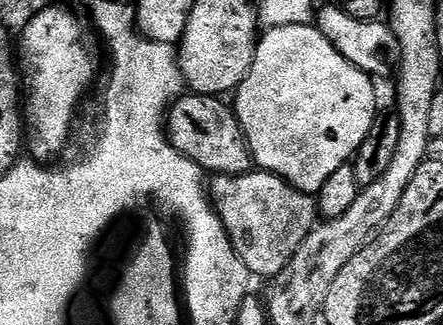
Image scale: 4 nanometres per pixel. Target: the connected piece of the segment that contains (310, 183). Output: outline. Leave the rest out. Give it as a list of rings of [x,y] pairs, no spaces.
[[[314,24],[266,30],[258,38],[255,47],[255,58],[245,75],[245,79],[233,93],[233,98],[235,97],[235,101],[233,100],[235,117],[241,123],[247,145],[251,148],[254,164],[260,170],[276,173],[278,177],[288,181],[293,188],[299,189],[303,193],[318,194],[319,189],[325,187],[325,179],[329,179],[329,175],[333,175],[333,171],[337,171],[341,166],[348,164],[358,153],[361,143],[365,143],[365,139],[377,119],[377,112],[375,113],[375,85],[376,82],[368,77],[366,73],[362,73],[357,67],[353,67],[353,63],[346,61],[337,51],[337,47],[333,47],[333,43],[329,43],[329,39],[325,39],[325,35]]]

